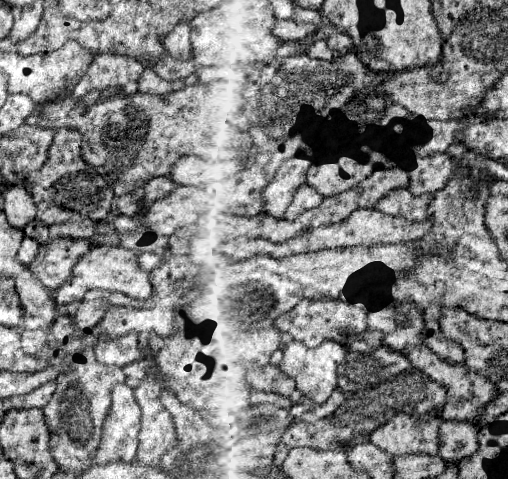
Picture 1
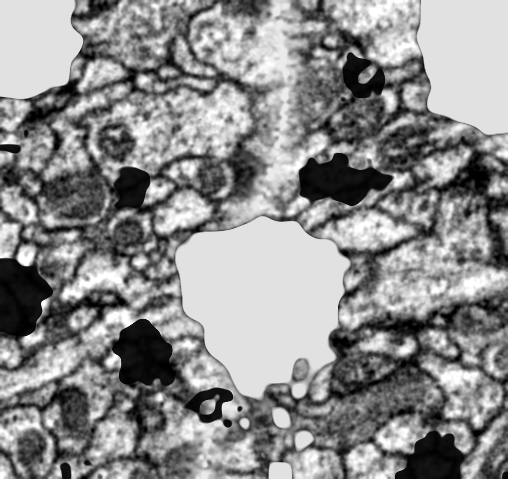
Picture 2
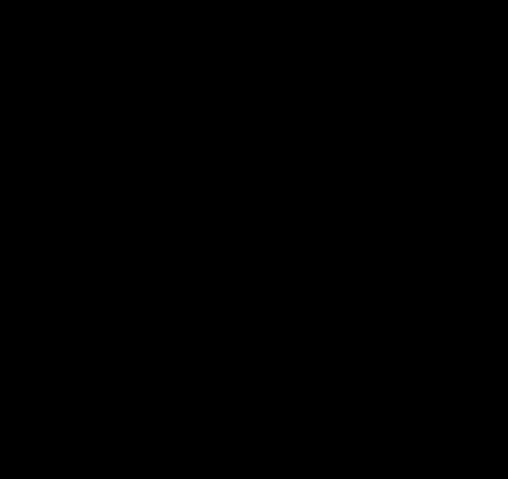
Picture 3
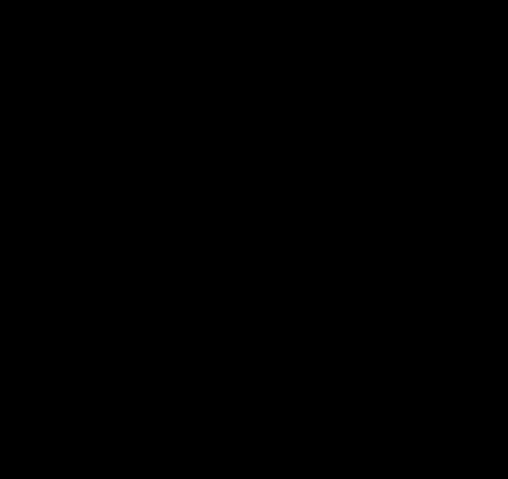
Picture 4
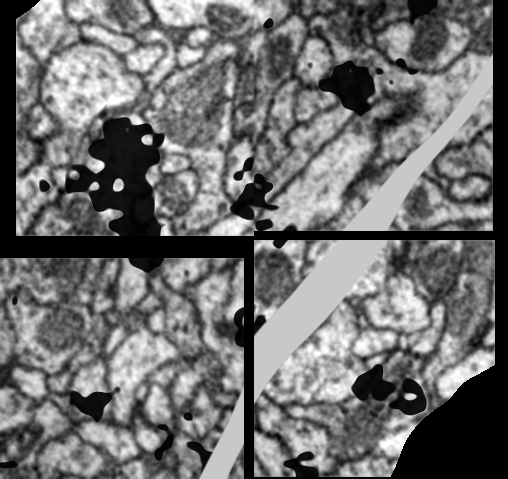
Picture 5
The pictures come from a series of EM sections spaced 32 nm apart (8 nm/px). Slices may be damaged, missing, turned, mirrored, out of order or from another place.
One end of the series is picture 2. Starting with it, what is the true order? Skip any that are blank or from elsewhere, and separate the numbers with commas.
2, 1, 5

